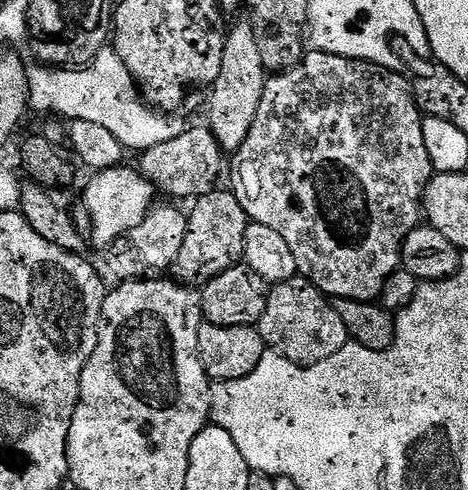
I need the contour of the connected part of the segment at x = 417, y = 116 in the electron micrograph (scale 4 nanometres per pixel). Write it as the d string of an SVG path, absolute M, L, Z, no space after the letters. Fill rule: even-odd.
M319 50L307 53L302 61L290 70L283 70L275 73L273 76L267 77L266 87L264 88L264 96L260 100L260 112L256 112L256 121L252 124L252 132L248 132L248 140L244 140L244 144L240 144L238 150L233 151L234 167L229 167L228 178L230 174L229 189L234 191L236 200L240 200L240 204L244 208L244 212L250 218L251 222L259 222L260 224L268 224L268 228L280 232L280 236L284 236L288 248L292 248L292 256L296 256L296 268L301 277L308 279L316 288L320 288L322 293L331 299L347 298L348 300L360 300L361 302L372 302L381 299L382 289L386 287L386 281L392 276L392 272L399 270L402 264L402 245L408 236L408 232L412 232L423 221L424 211L422 208L422 197L426 191L426 186L431 178L435 175L432 160L429 159L427 145L424 144L424 115L419 110L416 100L414 99L414 87L411 79L405 78L405 73L397 70L389 70L383 66L377 66L371 62L364 60L356 60L355 58L345 58L344 56L336 56L335 54L325 54Z

